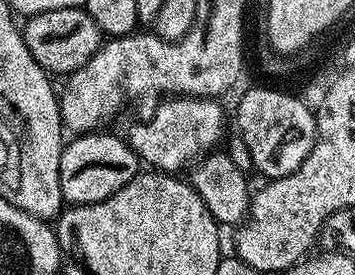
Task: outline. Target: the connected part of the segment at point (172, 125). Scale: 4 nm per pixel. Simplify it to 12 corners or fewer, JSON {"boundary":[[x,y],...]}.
{"boundary":[[171,99],[129,144],[178,174],[223,137],[215,99]]}

